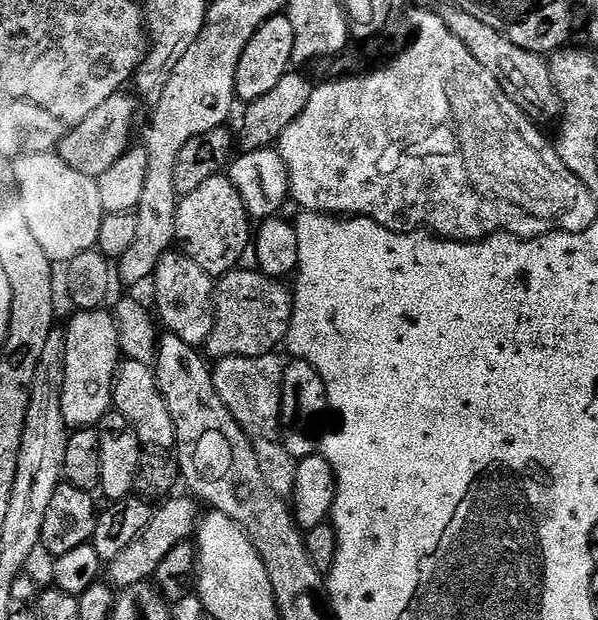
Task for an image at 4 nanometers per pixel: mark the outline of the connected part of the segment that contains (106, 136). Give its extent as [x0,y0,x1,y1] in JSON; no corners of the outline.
[59,90,138,177]

